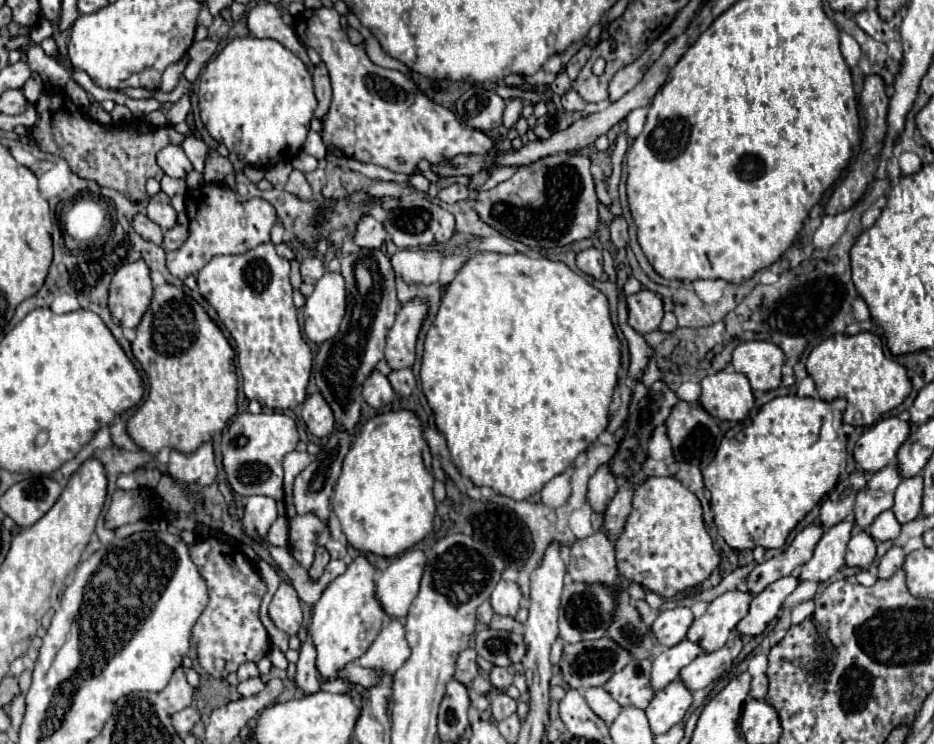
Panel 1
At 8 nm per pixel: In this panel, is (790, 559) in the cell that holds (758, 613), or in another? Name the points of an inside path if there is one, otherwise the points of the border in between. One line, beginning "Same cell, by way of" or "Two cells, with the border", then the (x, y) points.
Two cells, with the border (753, 596), (763, 592), (765, 588), (769, 587), (769, 584), (773, 584), (773, 582), (781, 578), (797, 574)

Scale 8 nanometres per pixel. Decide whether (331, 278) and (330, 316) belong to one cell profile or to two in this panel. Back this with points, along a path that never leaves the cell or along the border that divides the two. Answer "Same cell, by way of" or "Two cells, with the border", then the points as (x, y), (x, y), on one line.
Same cell, by way of (322, 308)

